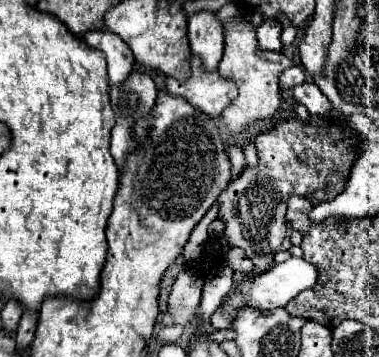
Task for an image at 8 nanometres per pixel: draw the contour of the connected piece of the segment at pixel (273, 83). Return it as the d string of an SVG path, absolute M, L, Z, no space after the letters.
M244 17L228 19L224 35L226 35L226 47L224 47L224 57L218 65L218 71L222 77L234 79L234 83L238 85L238 97L226 107L222 117L230 131L230 141L244 145L246 143L246 135L244 135L246 125L254 123L254 121L268 121L281 106L282 98L278 77L282 75L282 69L292 67L292 61L284 53L258 49L256 27L250 25Z

